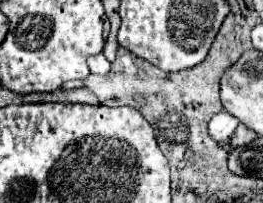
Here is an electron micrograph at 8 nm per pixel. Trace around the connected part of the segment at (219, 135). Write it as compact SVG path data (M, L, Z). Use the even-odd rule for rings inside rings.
M220 111L212 117L210 125L208 125L208 131L210 135L218 141L218 143L224 143L230 139L230 135L234 133L234 129L238 127L238 119L234 115L230 115L228 111Z

